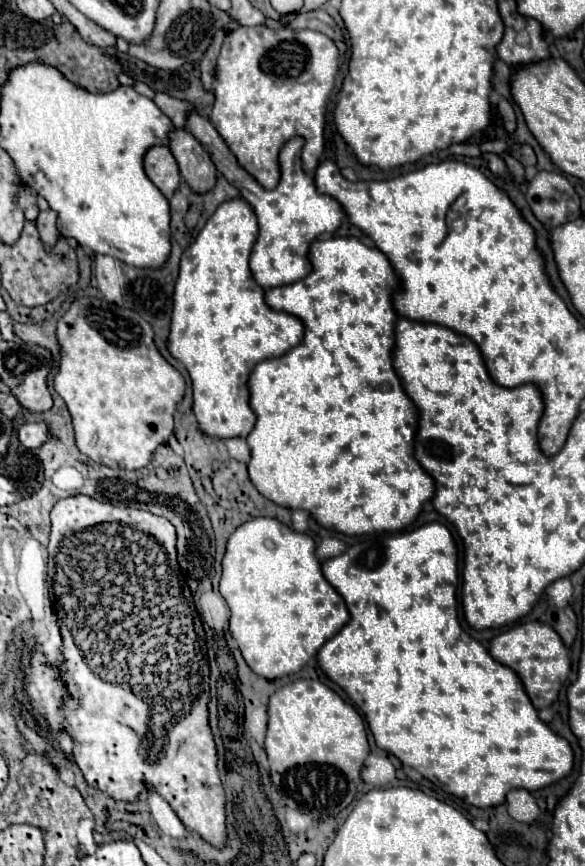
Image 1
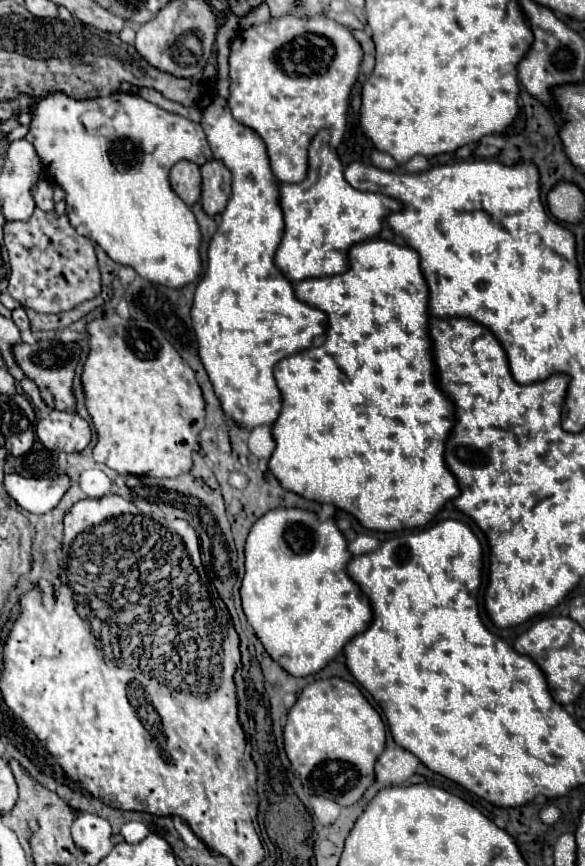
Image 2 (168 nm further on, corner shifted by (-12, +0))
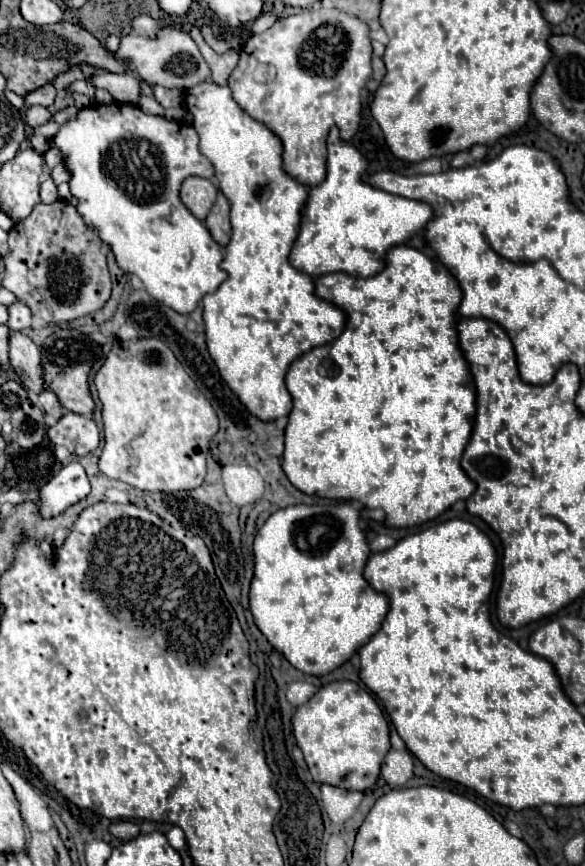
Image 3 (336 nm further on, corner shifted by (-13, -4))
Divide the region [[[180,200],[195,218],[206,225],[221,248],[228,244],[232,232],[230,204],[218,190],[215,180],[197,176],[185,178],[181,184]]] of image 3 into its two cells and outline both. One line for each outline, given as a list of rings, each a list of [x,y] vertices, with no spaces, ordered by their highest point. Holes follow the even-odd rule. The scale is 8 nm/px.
[[[187,177],[181,184],[180,200],[195,218],[203,222],[213,207],[217,191],[218,185],[213,179]]]
[[[221,190],[217,191],[213,207],[208,212],[203,223],[208,228],[212,238],[216,240],[216,243],[221,248],[228,244],[232,232],[232,226],[230,224],[230,204],[226,196],[221,193]]]

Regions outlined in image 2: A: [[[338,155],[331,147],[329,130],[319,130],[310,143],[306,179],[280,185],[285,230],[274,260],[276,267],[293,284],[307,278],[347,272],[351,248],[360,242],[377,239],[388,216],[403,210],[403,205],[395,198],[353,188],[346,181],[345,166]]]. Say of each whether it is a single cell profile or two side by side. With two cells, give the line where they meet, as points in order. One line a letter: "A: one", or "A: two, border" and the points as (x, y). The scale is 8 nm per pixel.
A: one

